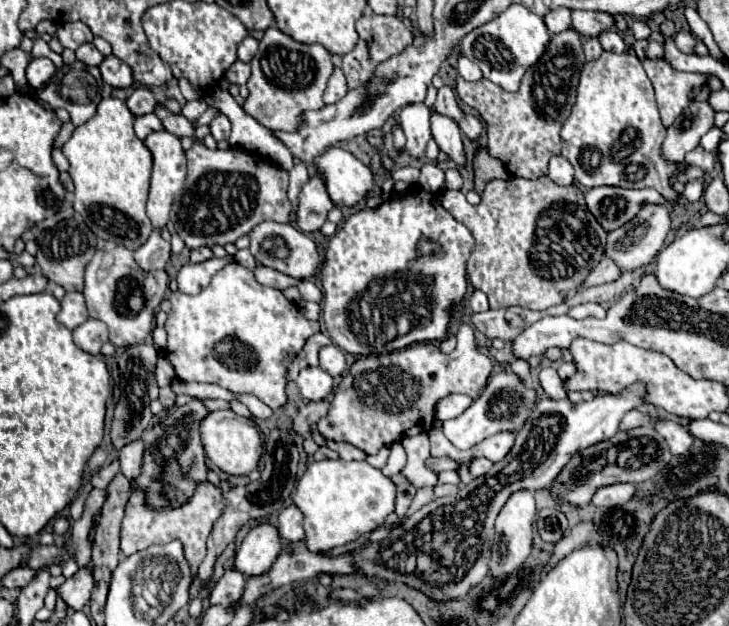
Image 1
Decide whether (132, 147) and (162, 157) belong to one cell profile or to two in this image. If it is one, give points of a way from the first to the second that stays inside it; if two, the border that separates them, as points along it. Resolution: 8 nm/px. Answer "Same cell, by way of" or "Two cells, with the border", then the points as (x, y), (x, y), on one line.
Two cells, with the border (145, 142), (147, 149), (153, 155), (146, 214), (151, 220), (154, 230)

